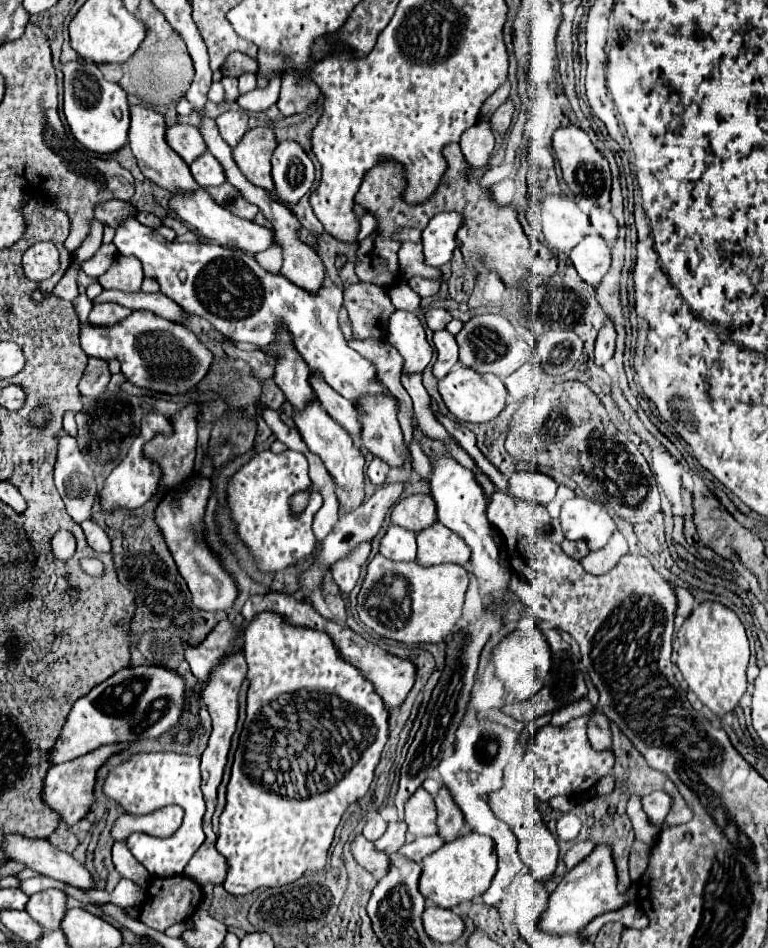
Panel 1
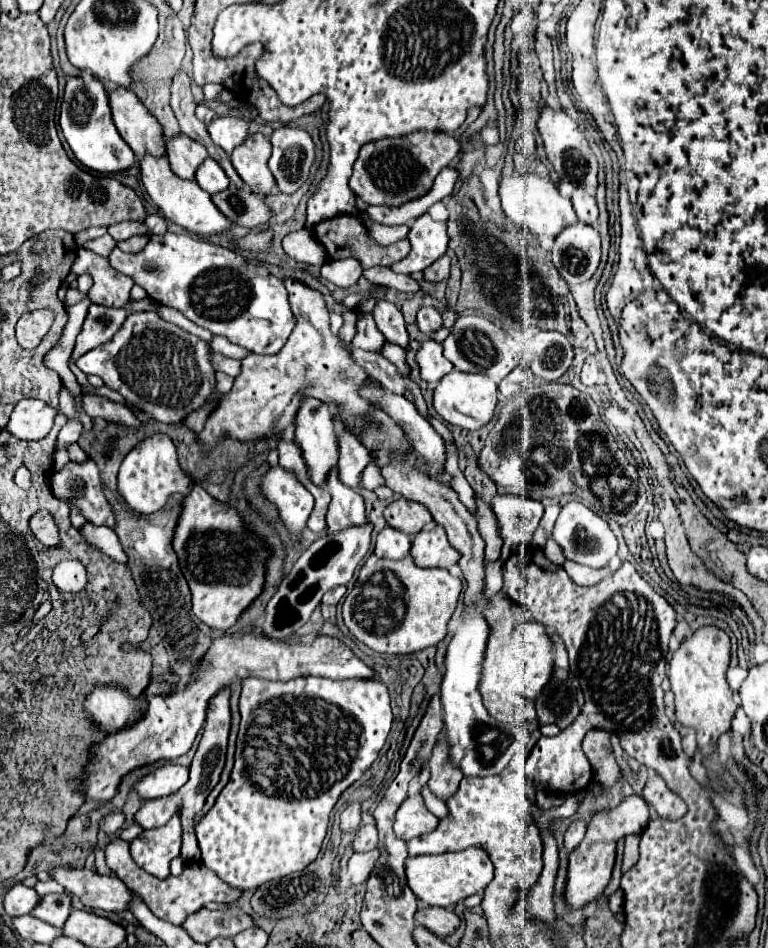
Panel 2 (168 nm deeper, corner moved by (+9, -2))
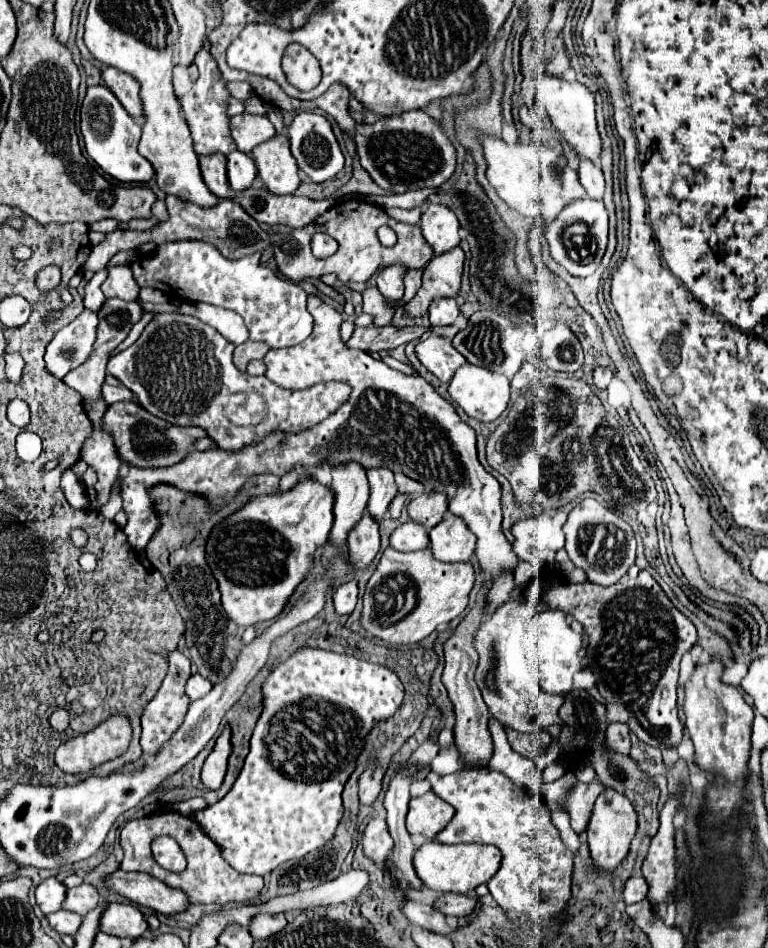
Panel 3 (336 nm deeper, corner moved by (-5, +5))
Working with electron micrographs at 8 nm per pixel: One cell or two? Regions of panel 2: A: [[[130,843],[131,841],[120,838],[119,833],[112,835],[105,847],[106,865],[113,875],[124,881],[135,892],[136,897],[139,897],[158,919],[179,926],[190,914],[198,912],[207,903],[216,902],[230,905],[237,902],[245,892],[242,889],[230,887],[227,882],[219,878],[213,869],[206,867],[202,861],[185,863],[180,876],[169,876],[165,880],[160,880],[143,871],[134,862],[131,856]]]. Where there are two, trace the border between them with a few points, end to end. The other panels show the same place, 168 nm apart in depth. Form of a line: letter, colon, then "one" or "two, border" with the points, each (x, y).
A: one

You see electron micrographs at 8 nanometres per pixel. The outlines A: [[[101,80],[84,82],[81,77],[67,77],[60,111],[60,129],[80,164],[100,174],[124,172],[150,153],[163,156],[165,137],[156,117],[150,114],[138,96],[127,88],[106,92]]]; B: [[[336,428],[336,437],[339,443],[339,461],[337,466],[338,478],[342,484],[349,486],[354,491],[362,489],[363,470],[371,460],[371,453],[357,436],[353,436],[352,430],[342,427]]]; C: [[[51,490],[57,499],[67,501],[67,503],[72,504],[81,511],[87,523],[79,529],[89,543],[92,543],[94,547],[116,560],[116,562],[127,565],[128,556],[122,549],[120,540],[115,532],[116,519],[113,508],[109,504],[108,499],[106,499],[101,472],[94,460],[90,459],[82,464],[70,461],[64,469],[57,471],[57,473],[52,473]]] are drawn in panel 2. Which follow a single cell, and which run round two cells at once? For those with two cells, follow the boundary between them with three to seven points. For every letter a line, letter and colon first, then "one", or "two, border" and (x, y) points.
A: two, border (107, 92), (108, 106), (113, 124), (137, 159)
B: one
C: two, border (87, 522), (89, 521), (96, 525), (106, 525), (114, 530)

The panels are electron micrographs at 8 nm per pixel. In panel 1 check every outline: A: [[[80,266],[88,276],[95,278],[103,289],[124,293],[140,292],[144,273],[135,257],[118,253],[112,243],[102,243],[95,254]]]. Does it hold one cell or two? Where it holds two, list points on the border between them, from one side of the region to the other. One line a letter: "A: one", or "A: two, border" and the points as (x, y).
A: two, border (118, 253), (110, 265), (95, 278)

